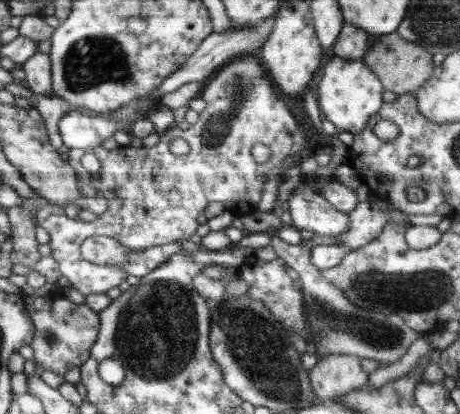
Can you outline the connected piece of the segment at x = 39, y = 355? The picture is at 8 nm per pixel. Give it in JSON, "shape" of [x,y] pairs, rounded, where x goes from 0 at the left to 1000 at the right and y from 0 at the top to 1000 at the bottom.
{"shape":[[[113,710],[52,715],[54,739],[72,771],[74,814],[65,826],[76,877],[91,894],[137,906],[157,886],[176,884],[196,862],[196,843],[209,829],[217,795],[213,754],[185,732],[165,734],[146,720],[120,722]]]}

